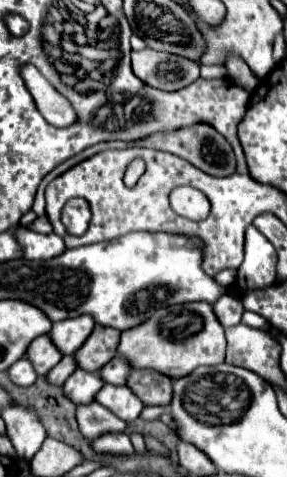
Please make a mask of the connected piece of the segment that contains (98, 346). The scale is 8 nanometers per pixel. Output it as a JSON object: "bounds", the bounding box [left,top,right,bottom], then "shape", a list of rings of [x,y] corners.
{"bounds":[75,325,121,371],"shape":[[[95,325],[89,339],[75,353],[77,365],[85,371],[99,371],[105,363],[109,363],[115,357],[119,337],[121,337],[121,333],[117,329]]]}

